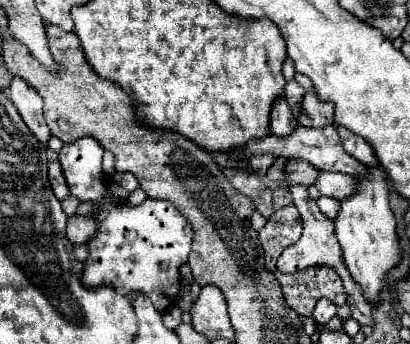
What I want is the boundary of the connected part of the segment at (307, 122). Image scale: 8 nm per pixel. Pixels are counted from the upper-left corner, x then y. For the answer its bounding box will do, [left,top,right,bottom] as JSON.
[298,93,334,129]

